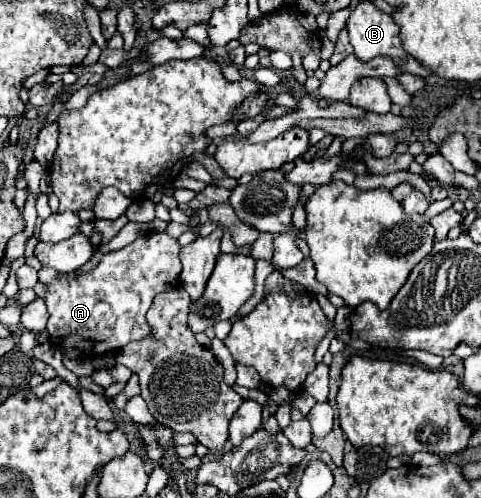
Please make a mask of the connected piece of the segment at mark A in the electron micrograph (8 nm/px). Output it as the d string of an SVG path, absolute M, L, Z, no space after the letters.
M148 232L142 238L134 240L134 244L128 244L120 250L108 252L102 256L100 264L82 276L76 274L54 274L50 276L50 268L42 268L38 272L40 282L48 284L46 292L46 306L50 312L48 318L48 334L52 342L56 342L62 350L68 348L80 348L86 356L100 356L106 352L118 352L124 344L132 340L140 340L150 334L150 326L146 324L146 312L154 300L156 294L166 292L168 288L176 288L178 274L182 265L178 254L180 244L176 238L172 238L166 232Z

